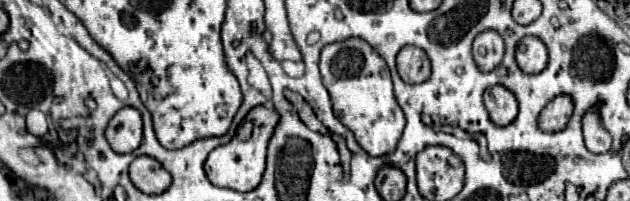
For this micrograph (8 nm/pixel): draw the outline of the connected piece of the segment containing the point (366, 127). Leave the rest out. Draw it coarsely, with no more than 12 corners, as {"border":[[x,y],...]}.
{"border":[[363,38],[321,50],[333,112],[369,156],[405,128],[385,60]]}

